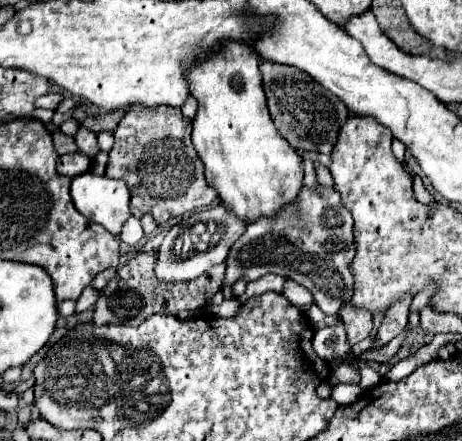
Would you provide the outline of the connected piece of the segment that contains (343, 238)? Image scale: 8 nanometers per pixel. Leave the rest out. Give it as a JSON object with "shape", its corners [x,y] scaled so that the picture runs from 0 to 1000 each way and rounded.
{"shape":[[[658,422],[645,458],[619,467],[593,503],[545,503],[532,517],[489,580],[489,630],[481,635],[476,658],[502,653],[519,630],[545,639],[593,617],[658,649],[697,707],[727,712],[740,689],[758,680],[762,630],[753,603],[762,580],[762,494],[740,467],[732,435],[701,422],[688,422],[688,431],[667,431]]]}

